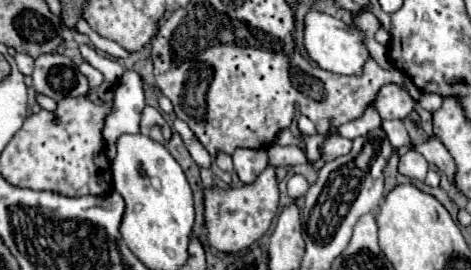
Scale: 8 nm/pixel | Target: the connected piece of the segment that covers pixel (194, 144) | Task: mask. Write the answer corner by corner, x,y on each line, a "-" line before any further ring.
179,118
173,122
173,130
180,134
193,160
200,168
209,168
213,158
195,137
189,126

